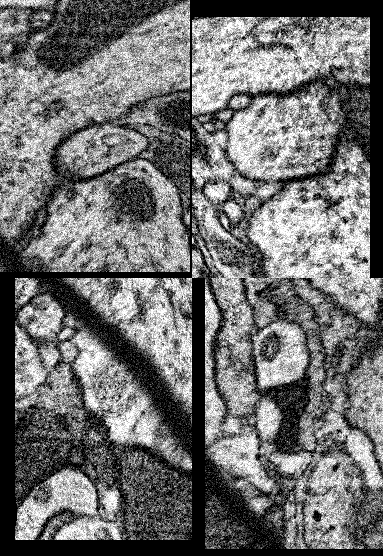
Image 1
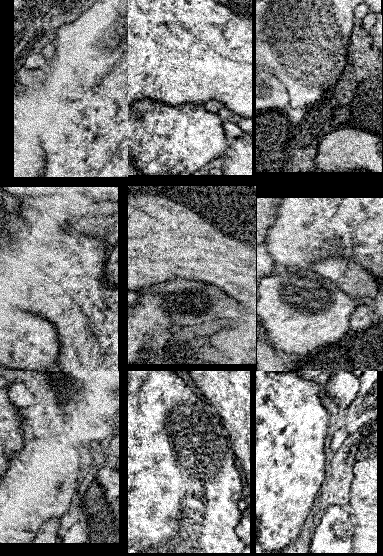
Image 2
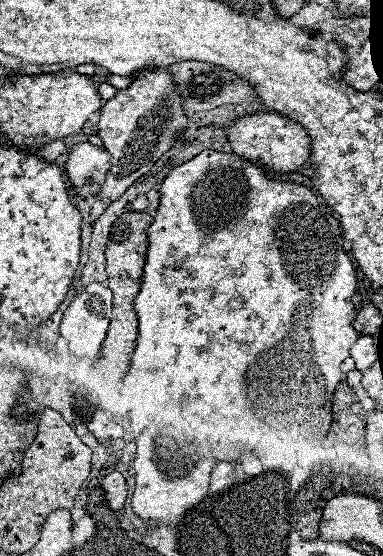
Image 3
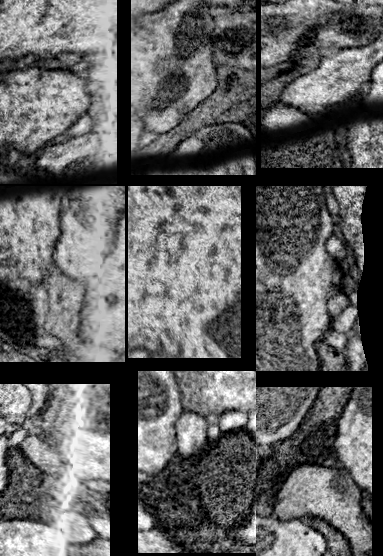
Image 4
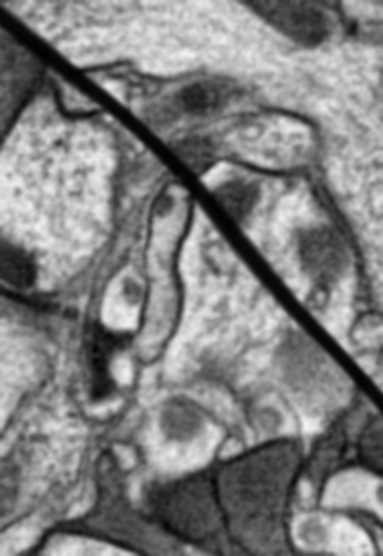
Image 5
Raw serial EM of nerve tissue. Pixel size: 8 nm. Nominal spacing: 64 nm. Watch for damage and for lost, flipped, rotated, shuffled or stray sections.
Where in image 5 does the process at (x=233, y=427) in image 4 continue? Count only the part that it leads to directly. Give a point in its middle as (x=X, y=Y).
(x=249, y=437)

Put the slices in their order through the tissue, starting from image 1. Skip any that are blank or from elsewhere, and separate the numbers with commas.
1, 5, 2, 3, 4

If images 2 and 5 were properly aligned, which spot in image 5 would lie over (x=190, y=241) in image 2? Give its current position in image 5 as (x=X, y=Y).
(x=221, y=27)

